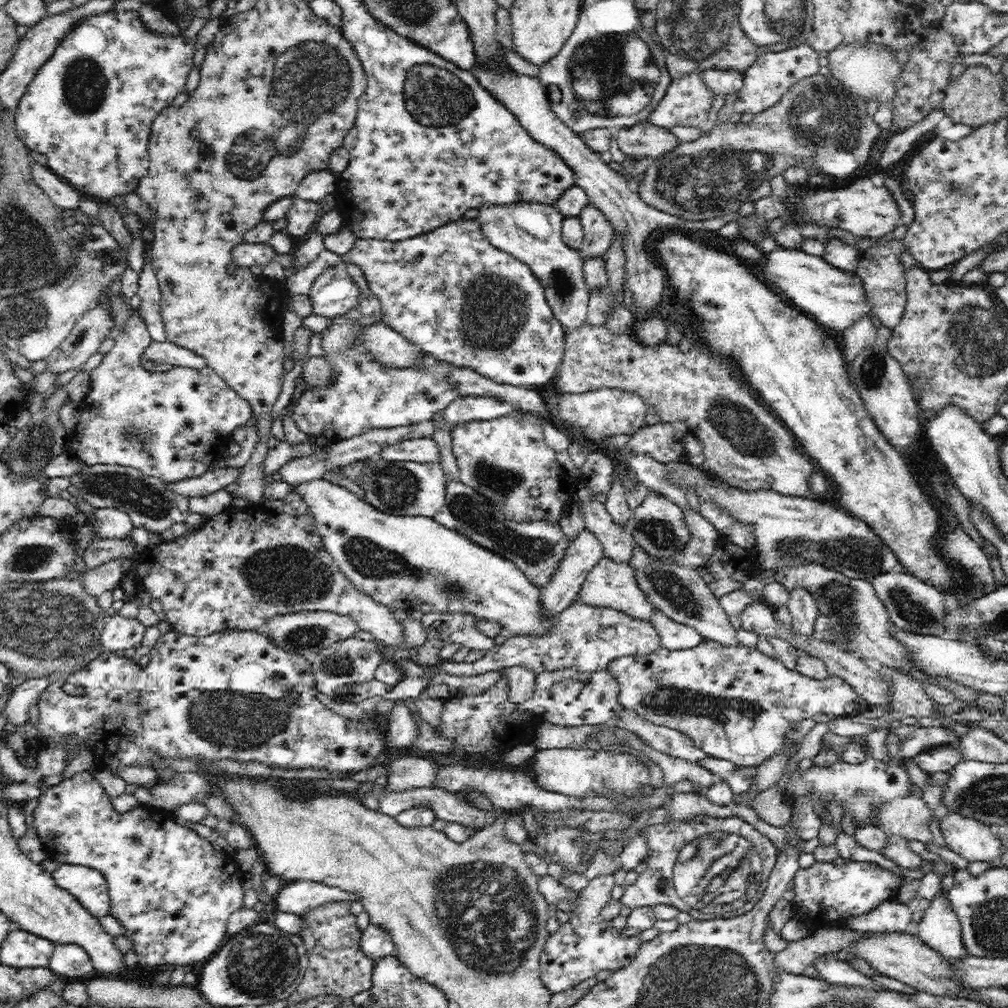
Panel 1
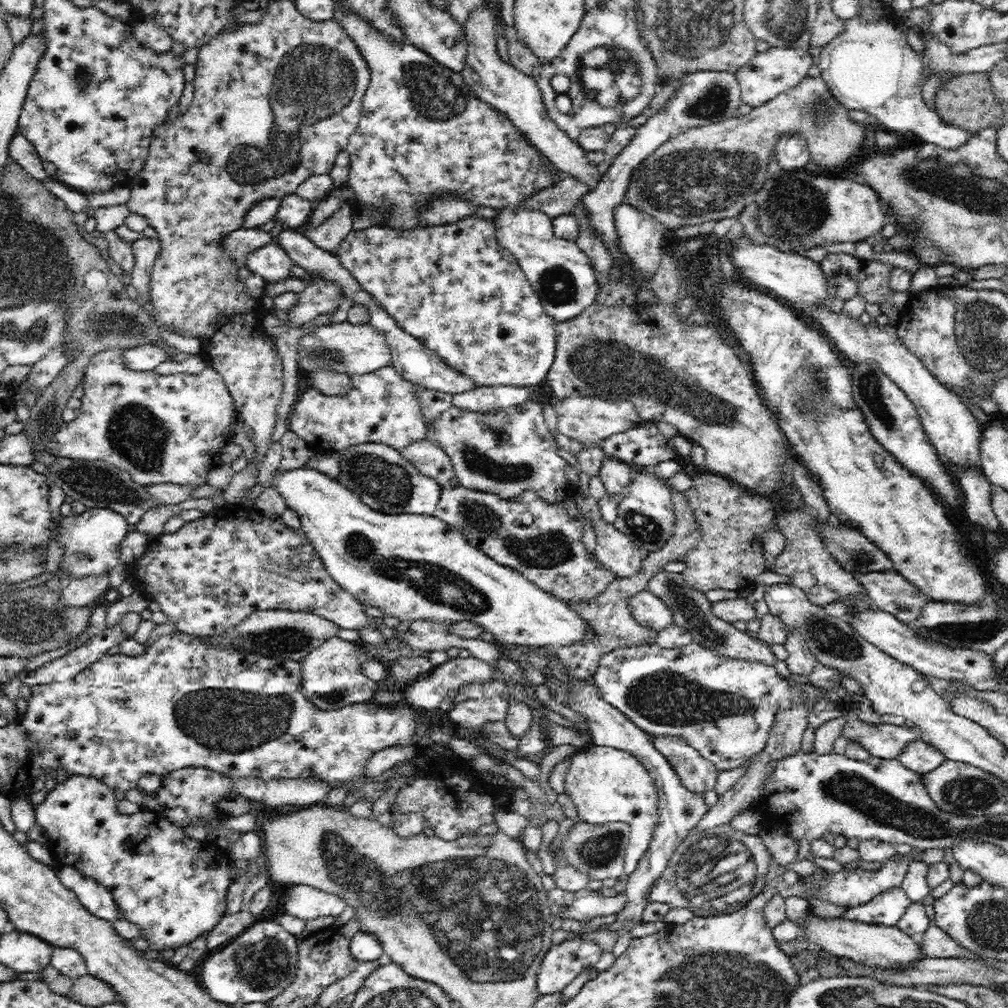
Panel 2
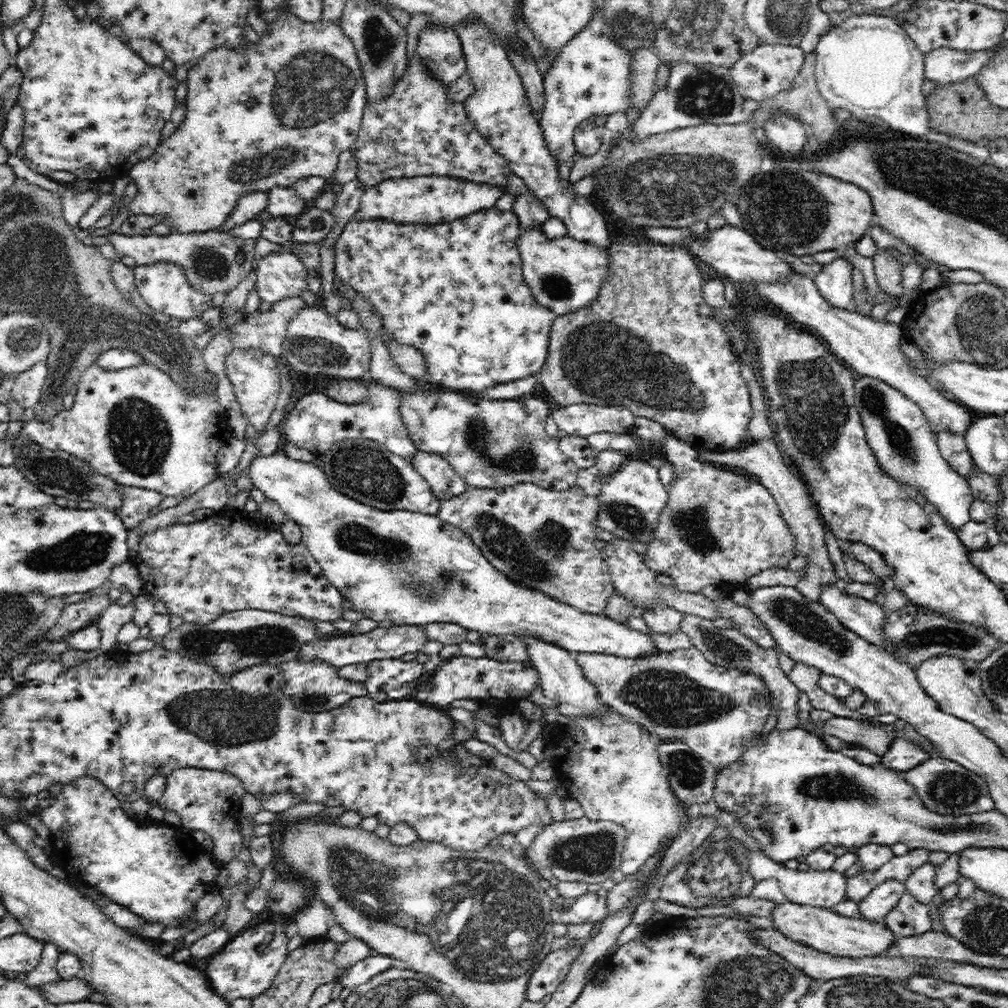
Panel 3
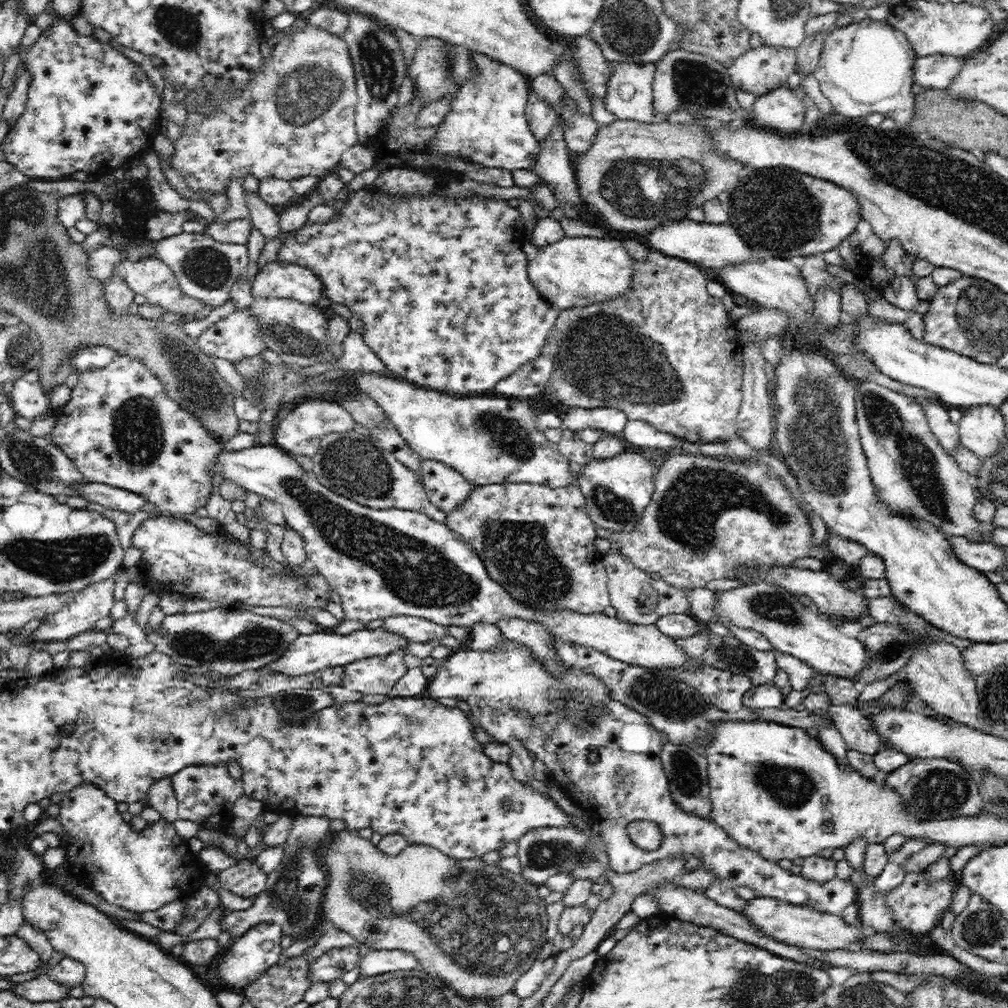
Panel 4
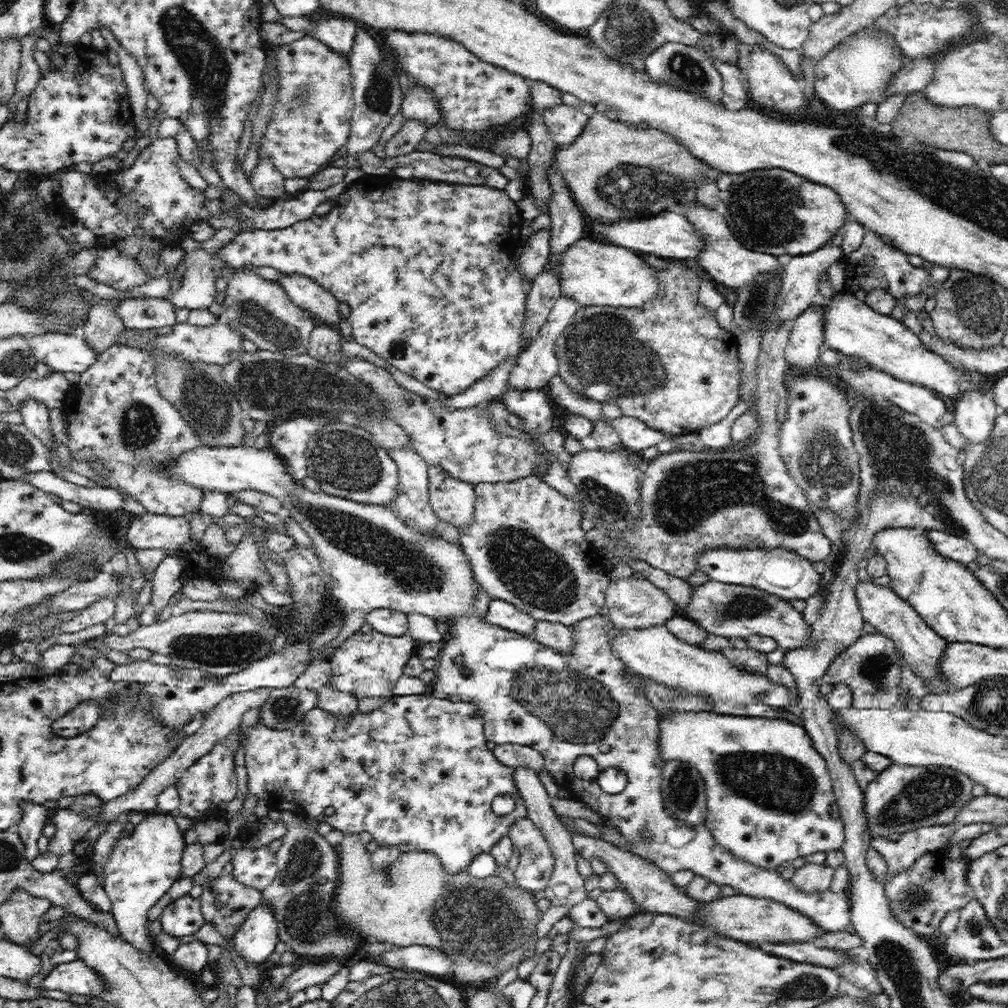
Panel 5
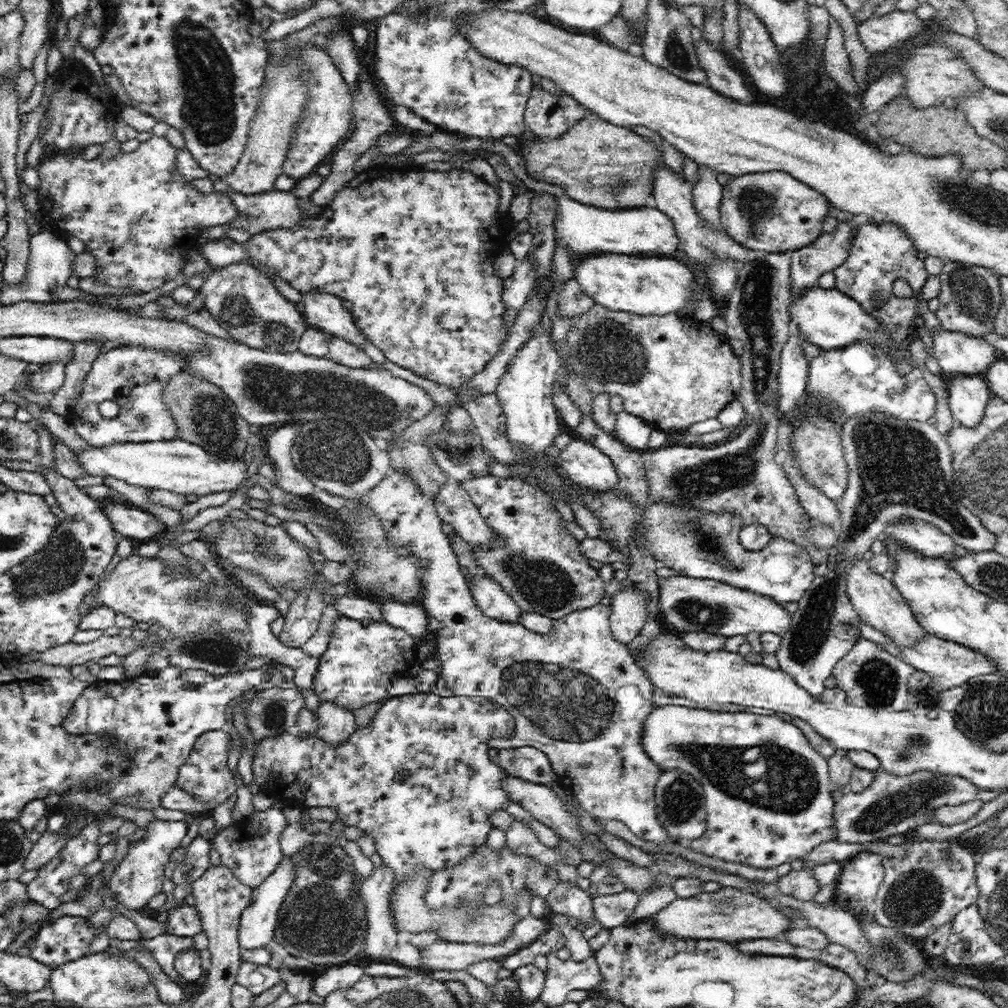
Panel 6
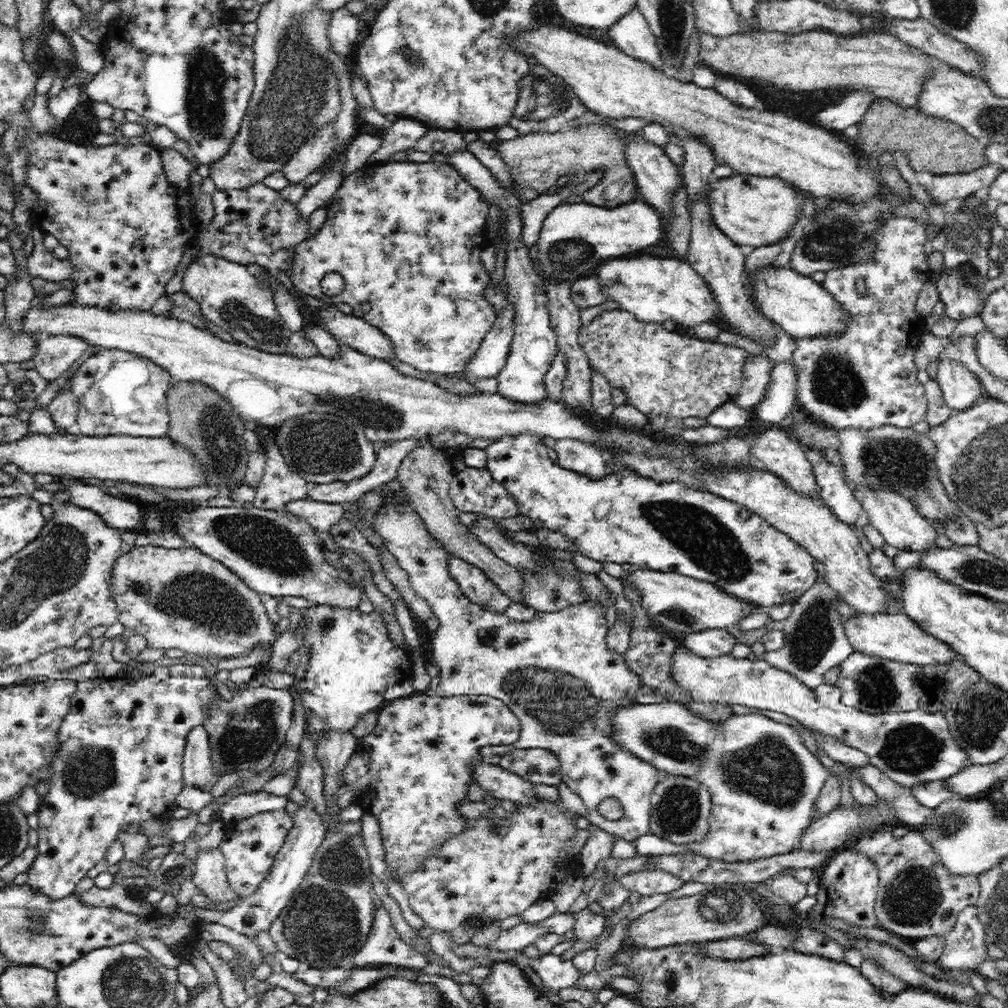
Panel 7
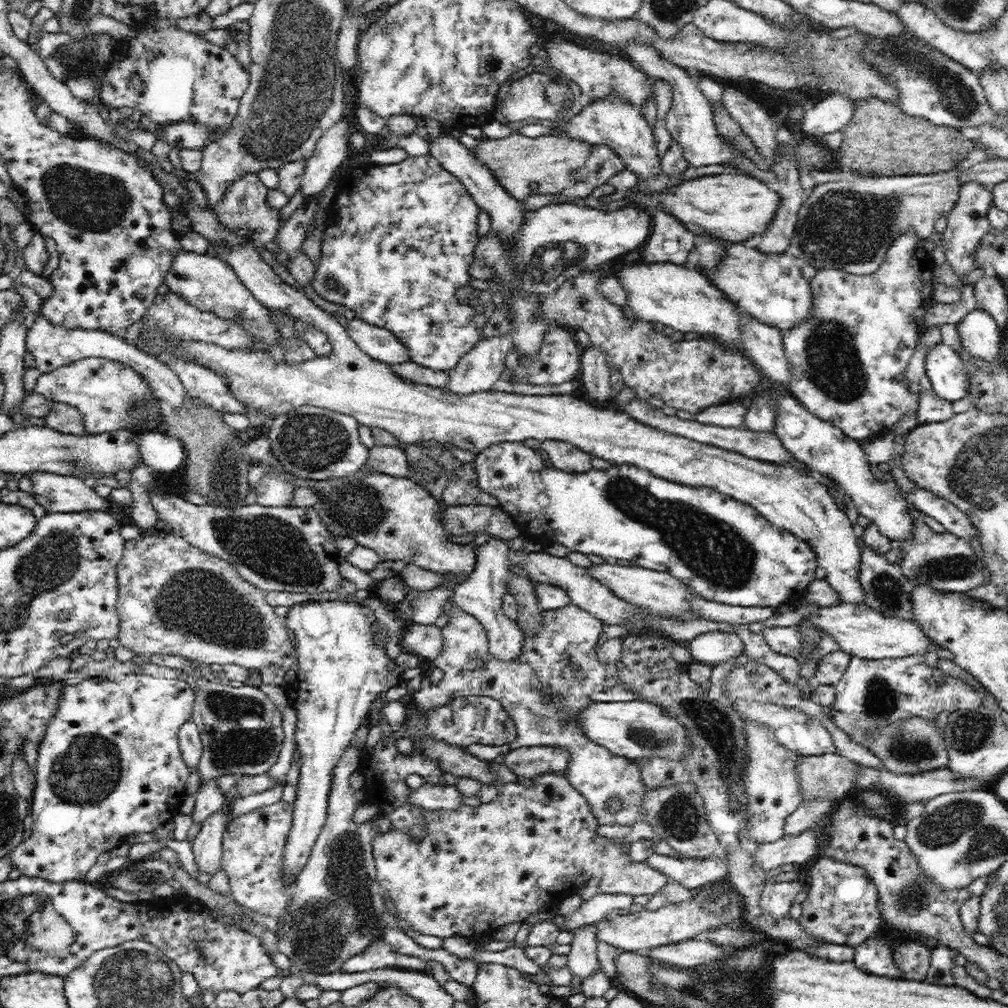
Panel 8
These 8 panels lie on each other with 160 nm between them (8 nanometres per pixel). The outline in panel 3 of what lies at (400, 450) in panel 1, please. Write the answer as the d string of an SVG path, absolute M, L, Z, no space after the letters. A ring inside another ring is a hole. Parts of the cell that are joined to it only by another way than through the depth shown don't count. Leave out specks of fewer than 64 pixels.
M417 449L408 459L416 472L419 472L424 480L431 484L432 490L439 500L458 496L467 488L465 482L455 473L447 457L439 452Z

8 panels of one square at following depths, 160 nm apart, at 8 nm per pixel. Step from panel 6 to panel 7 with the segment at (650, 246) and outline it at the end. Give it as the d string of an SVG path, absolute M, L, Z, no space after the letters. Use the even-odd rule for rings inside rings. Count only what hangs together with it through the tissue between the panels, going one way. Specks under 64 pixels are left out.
M644 199L616 208L604 208L582 201L560 203L553 208L544 221L537 245L546 275L576 280L589 276L601 262L660 244L666 240L666 234L668 231L664 219Z

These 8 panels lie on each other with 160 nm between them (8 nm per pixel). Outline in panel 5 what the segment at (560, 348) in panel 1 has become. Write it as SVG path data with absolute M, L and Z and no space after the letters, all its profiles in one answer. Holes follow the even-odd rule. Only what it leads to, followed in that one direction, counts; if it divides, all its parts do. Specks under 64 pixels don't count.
M383 173L378 175L365 175L348 184L346 192L337 196L332 203L332 210L326 216L314 215L308 220L293 224L290 228L280 230L260 230L238 233L236 240L221 250L224 259L232 267L265 266L279 272L298 273L312 277L318 284L326 288L339 303L346 303L350 307L348 318L352 326L352 337L358 345L370 348L380 359L387 364L396 366L398 370L413 376L441 392L446 398L466 392L499 370L504 363L512 362L531 347L532 336L528 334L528 296L532 292L534 280L526 277L520 269L518 251L523 240L520 229L524 227L525 220L516 201L508 197L505 190L496 190L486 185L463 185L455 183L442 183L426 179L400 179L396 176Z

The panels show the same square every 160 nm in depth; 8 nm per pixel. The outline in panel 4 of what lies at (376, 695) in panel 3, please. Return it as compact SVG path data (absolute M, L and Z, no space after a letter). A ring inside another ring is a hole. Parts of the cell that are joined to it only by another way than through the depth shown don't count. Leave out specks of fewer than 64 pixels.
M406 651L348 665L350 676L342 683L363 694L392 695L396 683L409 671L404 663Z

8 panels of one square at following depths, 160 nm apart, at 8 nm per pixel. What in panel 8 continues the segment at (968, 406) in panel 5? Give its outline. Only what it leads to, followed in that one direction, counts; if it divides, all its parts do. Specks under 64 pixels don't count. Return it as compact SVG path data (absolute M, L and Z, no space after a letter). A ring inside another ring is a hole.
M942 343L936 345L926 359L926 368L931 387L951 404L971 392L969 364L952 348Z

